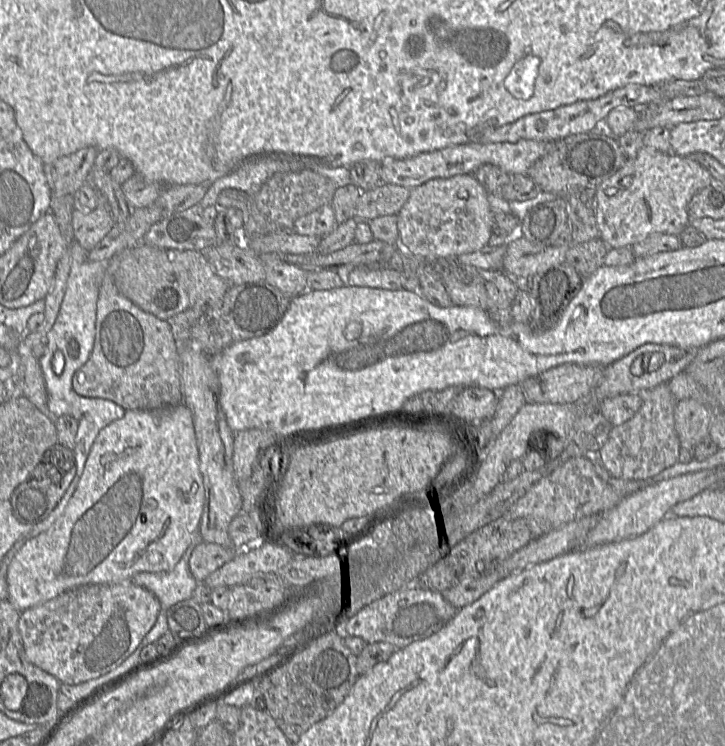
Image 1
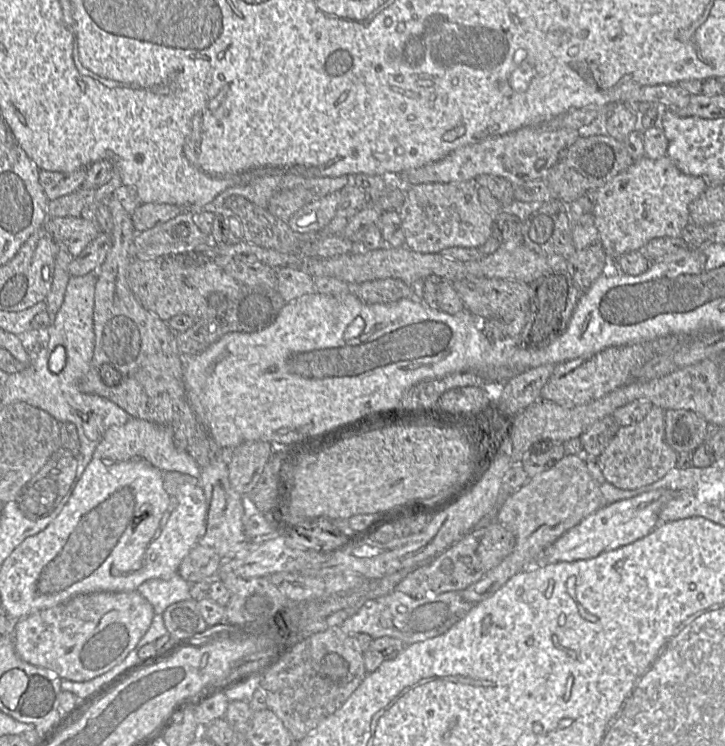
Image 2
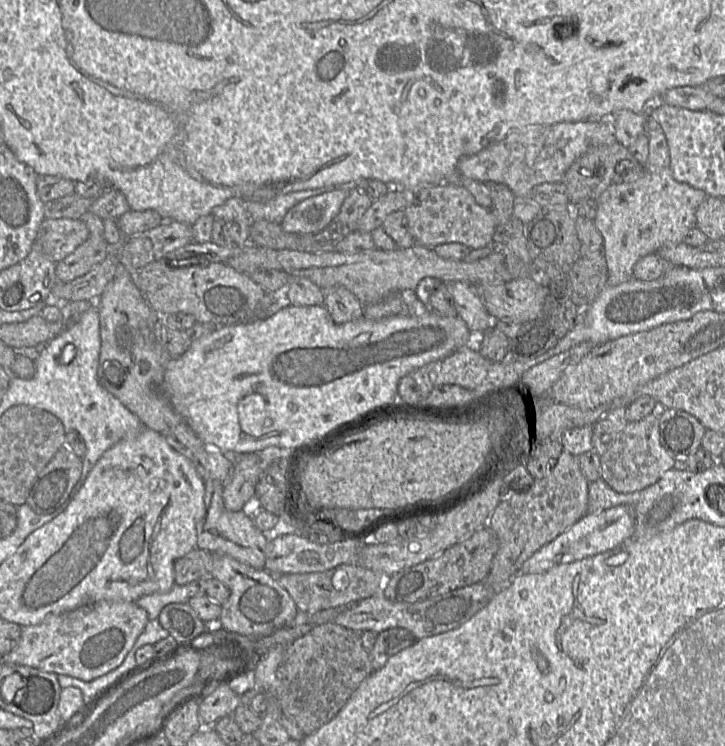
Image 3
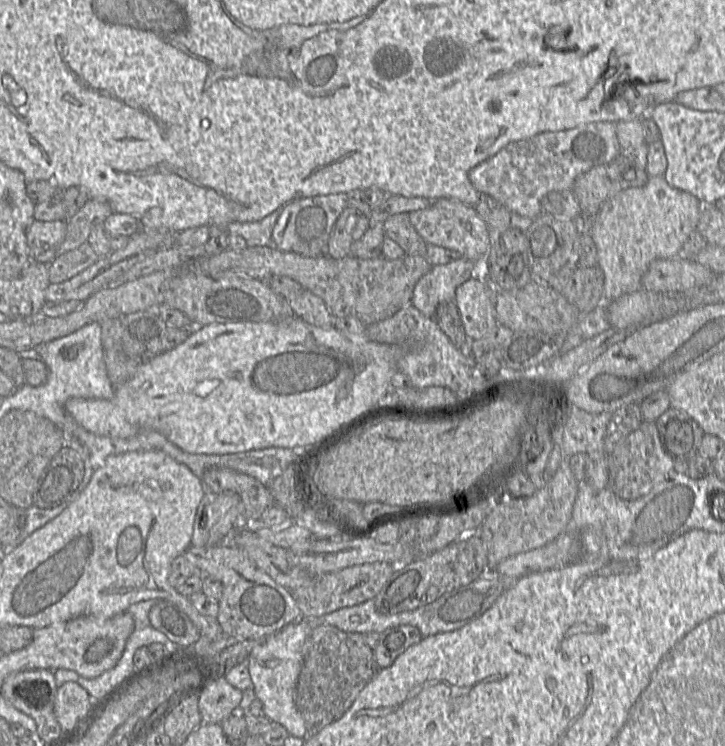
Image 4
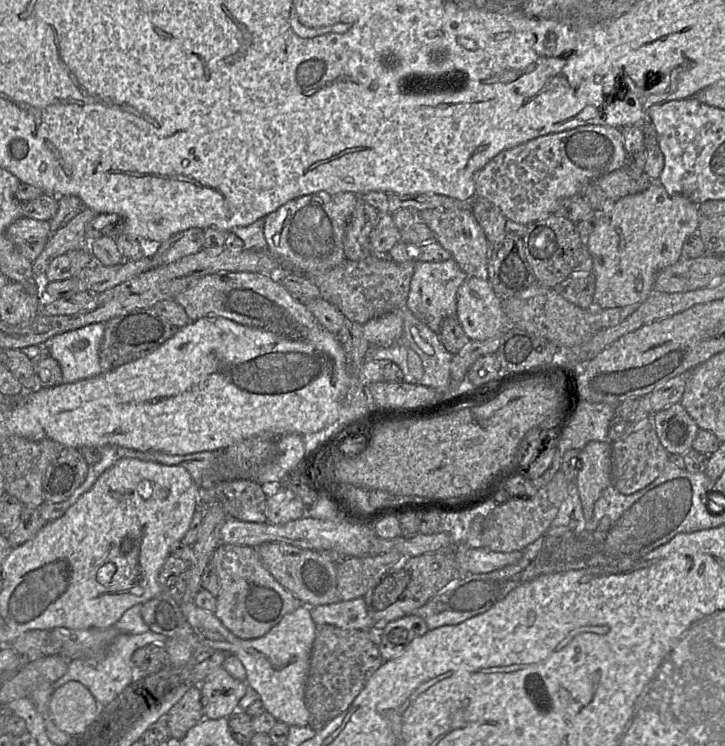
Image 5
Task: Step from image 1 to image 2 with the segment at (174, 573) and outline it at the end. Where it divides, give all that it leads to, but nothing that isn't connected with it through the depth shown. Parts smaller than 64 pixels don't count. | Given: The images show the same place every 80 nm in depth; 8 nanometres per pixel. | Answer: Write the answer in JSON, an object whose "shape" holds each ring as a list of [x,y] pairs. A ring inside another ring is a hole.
{"shape":[[[176,573],[168,580],[146,580],[137,591],[151,603],[155,614],[163,614],[170,605],[192,599],[190,586],[189,582]]]}

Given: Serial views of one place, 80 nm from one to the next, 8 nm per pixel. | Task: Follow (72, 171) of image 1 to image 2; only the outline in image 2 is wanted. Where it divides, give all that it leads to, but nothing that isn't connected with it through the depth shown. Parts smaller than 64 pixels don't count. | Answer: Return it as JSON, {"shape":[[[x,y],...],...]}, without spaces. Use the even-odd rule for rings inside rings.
{"shape":[[[81,167],[73,172],[39,170],[39,183],[48,200],[60,198],[78,190],[83,184],[88,167]]]}

